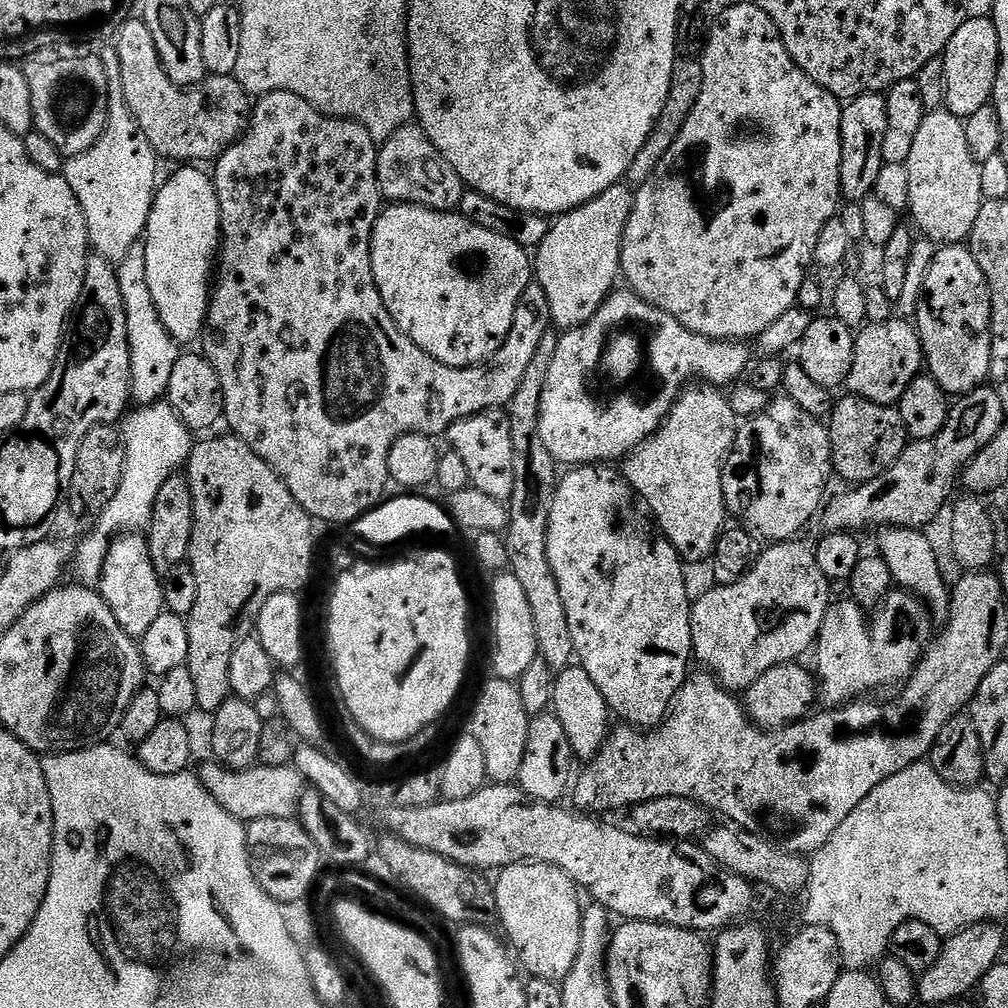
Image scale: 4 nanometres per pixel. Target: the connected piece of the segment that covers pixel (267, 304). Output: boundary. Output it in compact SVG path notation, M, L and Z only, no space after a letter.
M267 92L255 101L244 135L235 144L231 144L214 164L221 241L218 249L218 271L210 288L208 317L204 321L202 355L210 362L210 366L214 366L220 379L220 387L224 390L222 416L225 421L228 419L229 426L233 428L229 429L237 440L280 475L280 481L316 522L321 519L347 520L375 500L380 494L381 484L384 484L384 476L388 473L390 450L394 442L398 442L398 438L415 435L436 438L439 437L439 432L440 435L447 433L451 424L507 406L518 390L526 366L533 361L542 336L550 332L552 324L545 291L540 284L533 282L523 291L522 298L515 307L514 322L506 342L496 351L490 362L473 365L471 368L451 368L430 358L418 346L414 346L409 336L403 336L384 308L372 273L372 231L382 211L382 197L376 184L377 151L377 141L355 120L325 116L317 108L298 98L298 94Z

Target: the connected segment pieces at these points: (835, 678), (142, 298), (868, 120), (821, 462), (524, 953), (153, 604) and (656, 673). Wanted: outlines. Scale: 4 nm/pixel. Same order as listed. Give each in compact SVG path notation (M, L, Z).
M893 590L875 609L872 625L864 621L865 609L851 599L833 603L824 615L820 635L816 637L818 700L829 709L859 701L875 688L903 685L916 670L934 636L933 618L925 601L904 590Z
M143 241L132 243L126 257L116 266L119 293L122 294L128 349L131 352L131 386L129 399L137 406L144 407L159 403L166 395L173 373L174 362L180 355L179 345L170 339L154 310L149 287L146 286L145 246Z
M880 94L860 96L843 105L840 190L845 201L863 202L875 193L878 174L884 169L882 138L886 134L886 99Z
M784 394L772 398L757 416L745 419L737 427L736 441L724 459L722 470L722 494L729 517L739 522L748 532L764 542L788 542L812 520L812 515L822 508L820 499L828 484L828 475L833 475L832 437L829 429L815 416L811 416Z
M531 862L501 868L497 876L500 877L494 880L496 915L511 951L518 960L520 955L519 963L522 968L524 963L529 977L564 981L578 958L582 938L584 914L575 882L554 866Z
M121 534L108 545L98 581L98 591L126 635L139 638L154 626L164 608L161 577L152 565L148 542L140 534Z
M576 466L568 472L555 485L552 495L552 504L549 506L548 533L546 534L546 558L548 559L552 576L557 580L558 593L562 598L562 606L565 607L566 622L569 623L570 638L573 640L575 659L579 667L598 686L602 698L608 703L613 717L621 716L625 725L637 730L652 730L664 723L669 715L670 709L675 701L676 693L680 691L684 681L690 675L688 663L693 663L694 653L692 651L692 606L693 602L688 600L685 583L683 582L684 564L680 555L674 550L669 540L657 538L656 541L648 540L644 532L635 532L628 524L620 524L620 515L628 508L628 503L634 500L633 493L627 483L622 479L621 473L616 472L612 466Z

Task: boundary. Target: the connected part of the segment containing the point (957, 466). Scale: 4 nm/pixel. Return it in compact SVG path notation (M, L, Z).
M995 387L976 388L969 396L964 396L960 401L951 405L948 413L946 426L933 438L933 440L912 440L904 449L904 453L892 463L892 467L886 469L878 478L868 480L865 484L855 485L845 496L840 496L832 505L825 507L822 512L824 516L825 529L828 532L859 533L859 528L878 528L885 530L889 528L913 528L924 530L935 518L936 512L940 512L949 503L948 495L952 487L958 484L958 477L968 467L968 463L985 448L986 445L998 434L1000 428L1005 427L1004 404Z

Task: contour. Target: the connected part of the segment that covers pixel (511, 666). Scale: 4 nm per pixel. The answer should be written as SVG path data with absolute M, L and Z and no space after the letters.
M505 570L493 575L488 600L492 603L492 673L497 680L519 681L536 659L538 641L534 634L529 599L514 574Z

